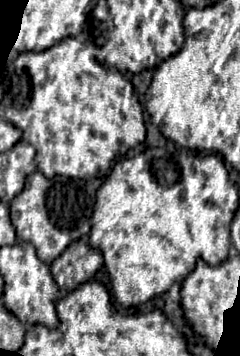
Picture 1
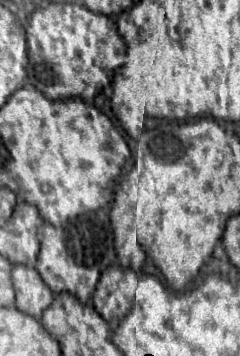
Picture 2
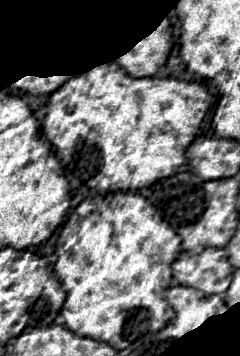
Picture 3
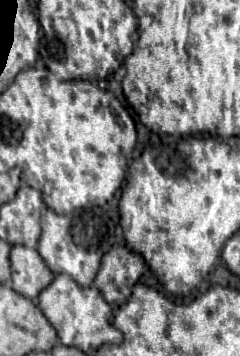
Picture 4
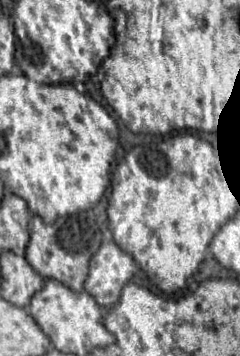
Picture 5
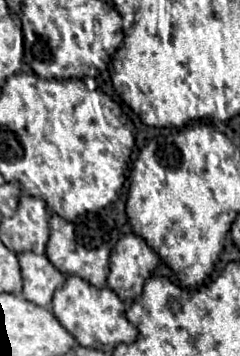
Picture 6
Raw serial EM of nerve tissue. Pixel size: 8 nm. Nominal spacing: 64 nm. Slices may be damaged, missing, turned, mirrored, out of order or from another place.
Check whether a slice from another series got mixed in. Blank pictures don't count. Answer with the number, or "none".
none

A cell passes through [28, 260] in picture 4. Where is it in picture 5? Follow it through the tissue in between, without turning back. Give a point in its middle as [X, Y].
[19, 281]

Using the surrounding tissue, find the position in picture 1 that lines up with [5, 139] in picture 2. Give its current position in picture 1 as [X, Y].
[36, 78]

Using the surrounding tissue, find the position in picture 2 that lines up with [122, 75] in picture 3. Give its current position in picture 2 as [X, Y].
[232, 210]

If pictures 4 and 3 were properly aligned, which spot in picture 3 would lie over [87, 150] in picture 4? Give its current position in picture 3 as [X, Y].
[112, 238]

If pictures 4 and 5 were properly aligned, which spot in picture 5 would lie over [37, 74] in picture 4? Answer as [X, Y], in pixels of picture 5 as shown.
[15, 83]

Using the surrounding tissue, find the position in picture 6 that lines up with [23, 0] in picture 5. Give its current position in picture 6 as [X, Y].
[29, 0]

